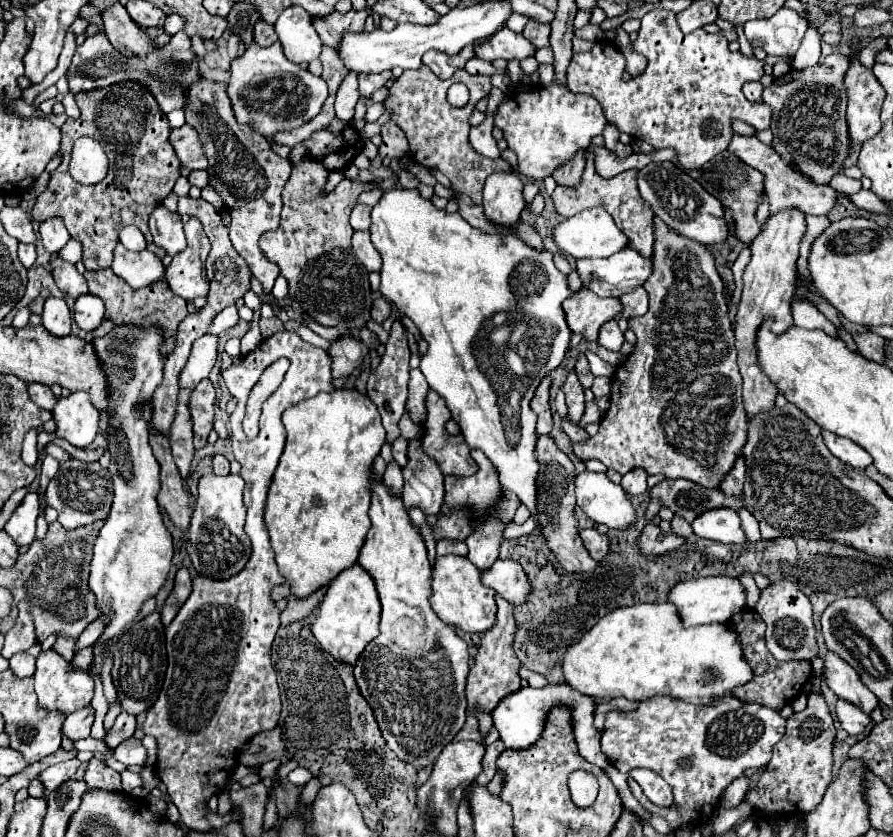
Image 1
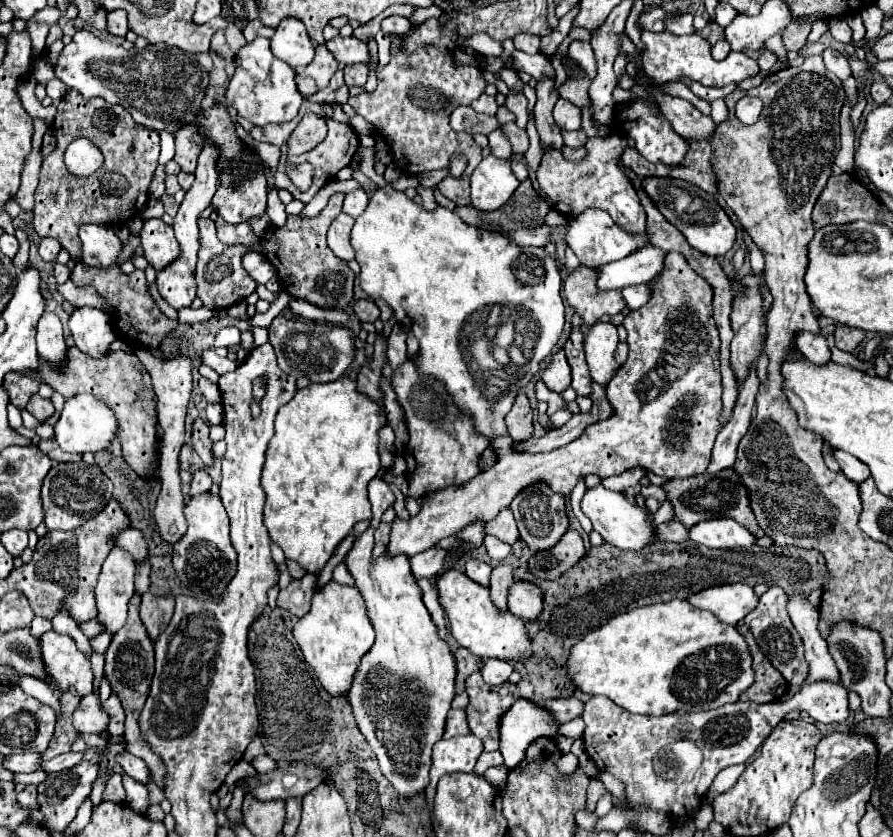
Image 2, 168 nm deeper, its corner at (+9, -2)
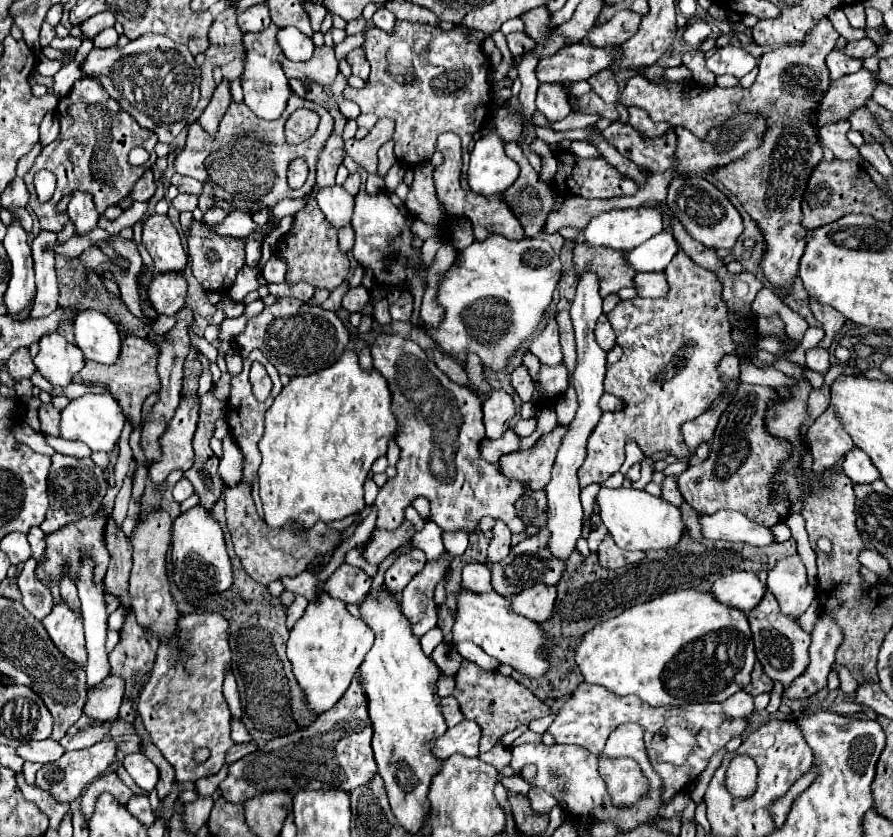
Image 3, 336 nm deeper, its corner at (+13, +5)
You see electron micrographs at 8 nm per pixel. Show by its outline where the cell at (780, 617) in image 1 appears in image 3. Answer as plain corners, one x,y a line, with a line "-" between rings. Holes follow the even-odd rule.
767,591
763,601
753,611
749,611
747,619
749,619
751,631
753,631
755,653
757,653
759,663
763,665
765,675
771,677
773,681
779,681
783,685
783,689
789,689
789,685
799,675
803,675
803,671
809,665
809,645
811,645
809,633
799,627
797,619
779,611
779,603
771,591

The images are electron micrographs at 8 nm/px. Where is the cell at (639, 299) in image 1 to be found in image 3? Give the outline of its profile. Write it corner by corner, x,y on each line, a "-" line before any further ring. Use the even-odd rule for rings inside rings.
637,273
635,289
641,297
659,299
659,297
667,295
669,283
667,283
665,273

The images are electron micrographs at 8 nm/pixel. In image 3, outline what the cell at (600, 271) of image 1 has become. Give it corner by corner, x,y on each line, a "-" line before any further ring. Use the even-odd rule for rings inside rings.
661,231
657,237
651,237
637,249
625,255
629,267
635,271
665,271
675,253
679,251
679,243
669,231

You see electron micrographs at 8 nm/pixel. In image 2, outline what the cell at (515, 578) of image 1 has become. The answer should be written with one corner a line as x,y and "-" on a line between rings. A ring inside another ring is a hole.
515,580
513,586
509,586
509,612
529,620
529,618
537,618
537,614
541,614
541,606
543,606
543,598
541,598
541,590
527,580

